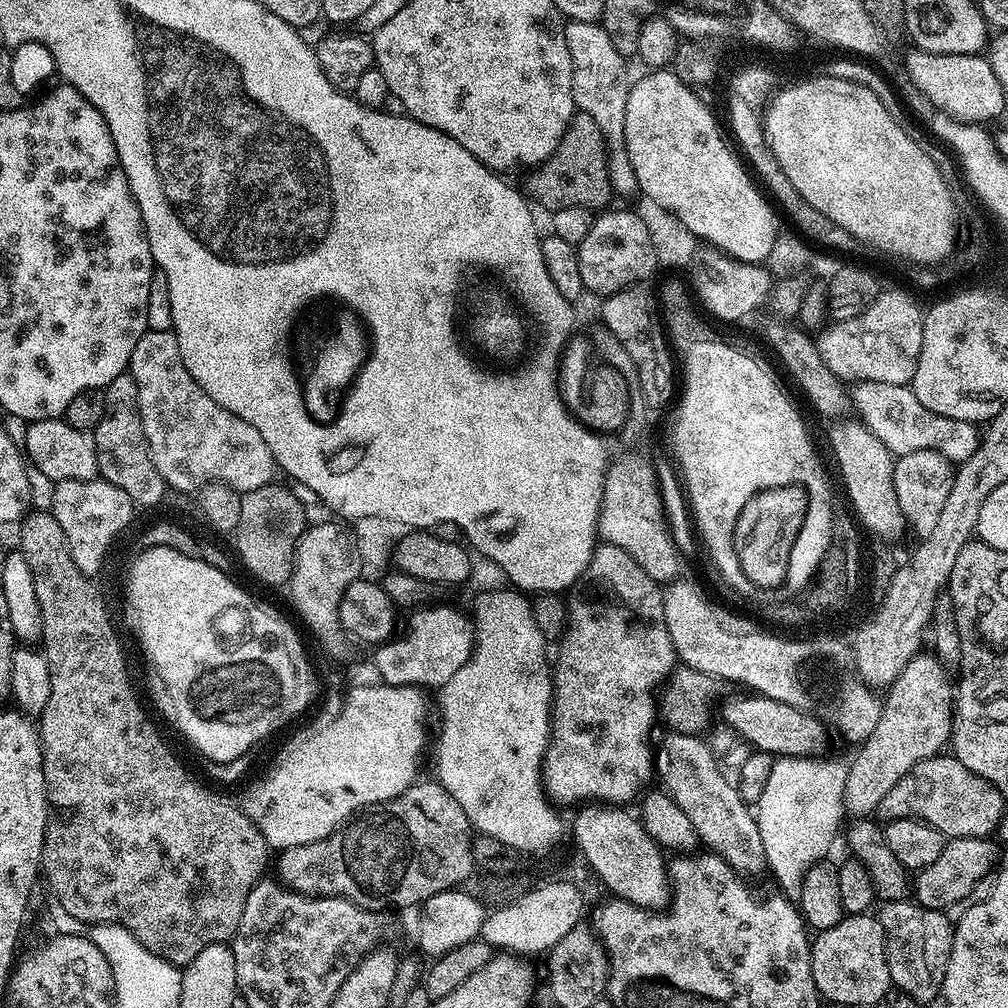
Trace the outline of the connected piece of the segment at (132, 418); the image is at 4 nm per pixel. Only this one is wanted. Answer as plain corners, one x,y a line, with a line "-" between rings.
131,374
114,378
108,387
103,389
106,398
106,410
102,414
102,422
98,422
95,430
96,457
100,467
99,479
118,486
126,494
130,494
133,505
137,509
152,508
166,493
166,485
162,474
152,461
152,455
146,442
146,434
142,430
142,418
138,406
138,386

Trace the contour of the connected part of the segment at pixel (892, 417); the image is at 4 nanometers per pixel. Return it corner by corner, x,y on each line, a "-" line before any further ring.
862,380
851,389
850,395
863,424
881,439
882,446
886,446
893,457
914,454
918,450
934,450
950,461
962,462
978,450
982,432
977,425
926,410
909,385

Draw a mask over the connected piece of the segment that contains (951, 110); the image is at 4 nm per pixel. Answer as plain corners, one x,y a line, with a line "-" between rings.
913,47
912,53
905,58
908,74
917,90
936,107
937,113
951,116
966,124
987,125
987,120
996,120
1004,112
1006,98
990,62
980,54
942,54
941,52
924,52

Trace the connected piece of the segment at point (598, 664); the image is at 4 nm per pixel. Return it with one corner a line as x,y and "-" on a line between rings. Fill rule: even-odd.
601,543
592,549
592,557
586,570
582,570
582,574
570,586
570,591
566,596
566,627
559,637
558,643
560,643
560,649
557,650
556,656
554,652
554,667
551,669
552,714
548,733
548,749
544,751
542,765
545,793
556,806
576,803
579,805
581,802
599,802
604,806
628,806
632,799
635,801
649,787
649,785
647,786
648,779
653,779
654,744
651,744
651,740
652,727
655,726
656,720
658,724
657,692
672,675
678,664
678,657
670,638
670,630
666,630
664,594
661,585
652,580
650,574
646,574
646,570
642,570
642,566
638,566
638,562
634,562
634,558
630,558
630,554
626,554
626,550
618,550
618,546

